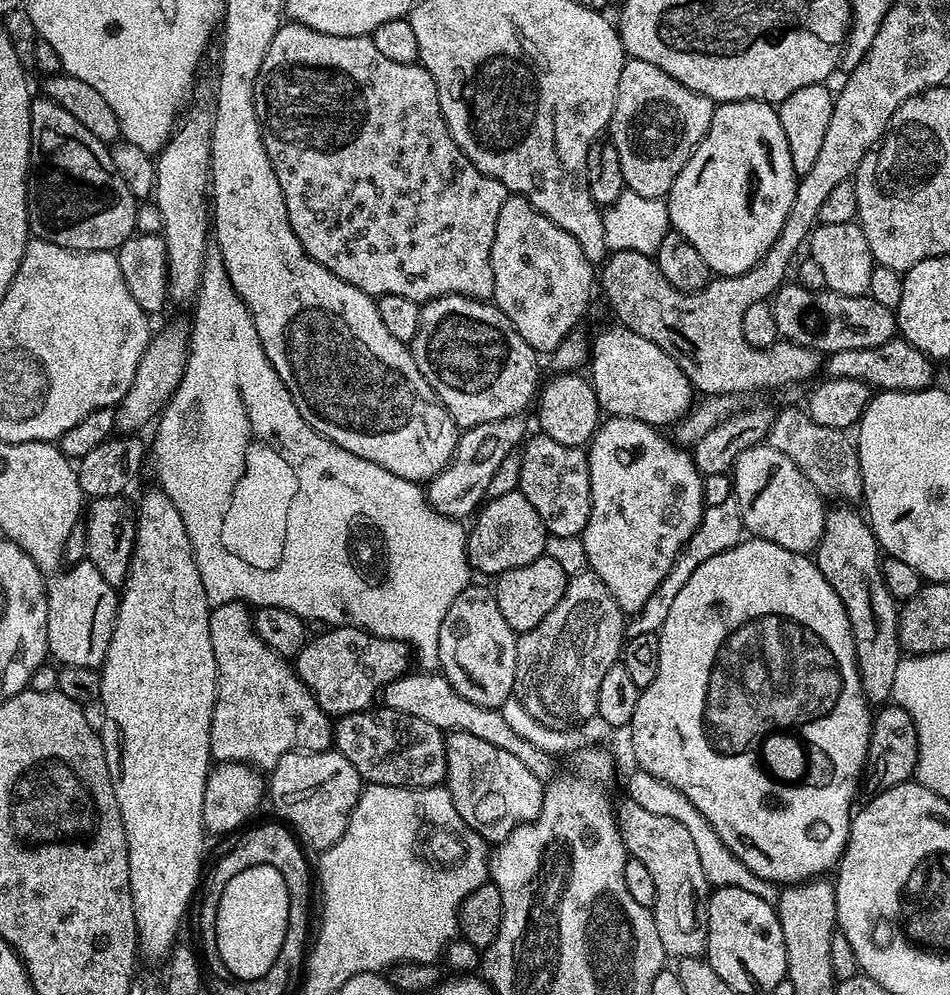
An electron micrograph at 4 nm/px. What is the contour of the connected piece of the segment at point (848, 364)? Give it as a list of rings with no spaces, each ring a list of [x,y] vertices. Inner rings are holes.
[[[903,338],[890,339],[877,348],[834,352],[822,364],[823,371],[833,380],[862,380],[873,389],[885,392],[920,392],[933,387],[932,367],[932,357]]]

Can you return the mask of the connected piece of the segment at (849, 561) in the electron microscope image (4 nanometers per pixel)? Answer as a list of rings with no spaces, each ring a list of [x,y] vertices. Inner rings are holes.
[[[836,506],[824,517],[824,533],[814,553],[818,570],[834,586],[852,627],[860,685],[869,701],[887,701],[892,695],[894,670],[898,670],[902,649],[898,638],[900,608],[884,581],[882,549],[876,543],[872,525],[852,506]]]

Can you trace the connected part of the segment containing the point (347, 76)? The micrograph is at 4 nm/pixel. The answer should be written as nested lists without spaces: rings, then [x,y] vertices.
[[[295,22],[281,23],[280,29],[274,34],[274,42],[270,42],[270,50],[266,50],[266,58],[262,58],[262,70],[258,70],[258,78],[254,82],[254,110],[258,114],[258,122],[262,130],[262,142],[266,146],[266,154],[270,158],[270,166],[274,166],[274,174],[278,178],[278,186],[282,186],[282,198],[286,198],[286,214],[290,218],[290,226],[294,234],[298,234],[298,242],[330,274],[350,282],[350,286],[358,286],[366,295],[373,298],[398,294],[402,298],[410,298],[417,302],[425,300],[434,300],[438,296],[470,296],[473,300],[482,300],[485,302],[492,300],[492,291],[494,290],[494,270],[492,269],[492,247],[494,246],[494,226],[498,226],[498,210],[502,210],[504,201],[508,199],[510,193],[507,188],[502,186],[494,178],[490,178],[484,172],[478,169],[462,154],[462,150],[454,142],[454,138],[448,132],[448,127],[444,121],[444,115],[438,102],[438,90],[434,86],[434,78],[425,70],[423,64],[403,64],[402,62],[390,62],[390,58],[378,54],[378,49],[374,46],[371,35],[366,36],[324,36],[318,30],[310,30],[305,24]]]

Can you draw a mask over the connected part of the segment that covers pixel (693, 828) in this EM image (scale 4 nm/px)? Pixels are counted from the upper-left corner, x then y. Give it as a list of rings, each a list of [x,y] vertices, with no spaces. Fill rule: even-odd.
[[[639,770],[633,772],[633,776],[628,780],[627,795],[634,802],[638,802],[638,806],[642,806],[642,810],[648,810],[650,814],[662,814],[662,818],[674,818],[674,822],[680,823],[681,826],[686,826],[686,831],[694,842],[694,850],[698,850],[698,859],[702,862],[702,870],[706,874],[709,885],[716,888],[746,890],[750,894],[758,894],[758,898],[762,898],[762,902],[773,906],[779,905],[781,889],[777,885],[771,884],[768,880],[758,878],[758,874],[751,872],[724,845],[722,838],[718,838],[718,834],[710,826],[710,822],[706,822],[706,818],[682,793],[674,790],[674,786],[654,778],[649,772],[641,772]]]

